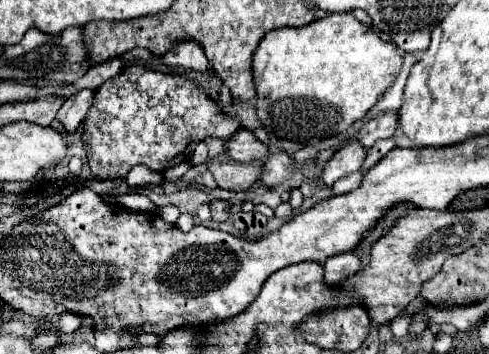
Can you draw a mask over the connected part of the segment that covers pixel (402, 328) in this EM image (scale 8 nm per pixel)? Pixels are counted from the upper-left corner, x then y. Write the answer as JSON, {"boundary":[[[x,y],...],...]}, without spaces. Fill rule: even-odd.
{"boundary":[[[397,315],[397,317],[389,323],[389,327],[395,337],[404,337],[409,333],[411,321],[413,321],[413,315]]]}

